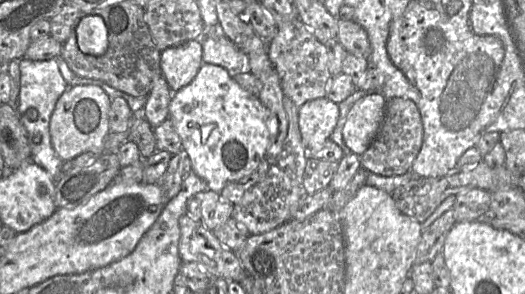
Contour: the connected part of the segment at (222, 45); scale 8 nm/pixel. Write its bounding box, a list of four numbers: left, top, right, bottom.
[202,27,249,74]

